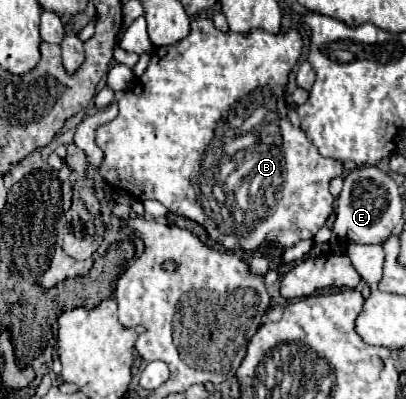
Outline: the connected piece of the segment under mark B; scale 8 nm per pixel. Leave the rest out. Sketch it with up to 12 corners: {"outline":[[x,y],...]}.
{"outline":[[193,19],[97,129],[113,189],[227,251],[333,213],[303,41]]}

